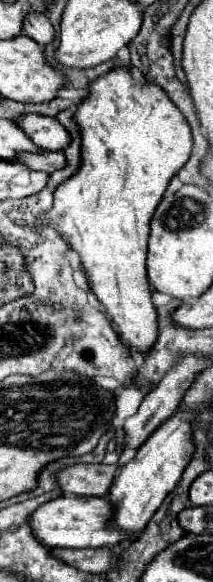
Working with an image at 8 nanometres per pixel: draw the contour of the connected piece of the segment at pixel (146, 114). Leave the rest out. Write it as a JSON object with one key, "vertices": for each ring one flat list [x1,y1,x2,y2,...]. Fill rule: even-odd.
{"vertices":[[113,69,109,73,105,73,103,77,95,79,91,85,89,85,89,97,79,105,77,113,75,113,75,121,77,125,81,127,81,137,83,137,83,163,81,163,81,169,75,177,67,179,65,183,61,183,55,191,55,201,53,201,53,207,47,211,47,213,41,213,35,221,35,231,41,231,43,227,51,227,55,229,65,241,67,245,79,255,79,261,81,261,81,267,87,275,87,281,89,281,89,289,93,291,93,295,97,297,99,305,105,309,105,313,109,315,109,319,113,321,115,325,115,331,119,335,119,341,127,347,127,353,129,355,147,355,155,341,157,341,157,309,151,301,151,285,147,281,147,273,145,273,145,253,147,253,147,239,149,239,149,223,151,223,151,217,171,181,171,177,187,163,187,157,191,155,191,129,185,121,185,117,179,113,179,109,175,109,175,105,171,105,171,101,167,101,167,97,163,97,163,93,159,93,159,89,151,89,151,85,147,85,147,81,143,83,137,83,131,75,129,69]]}

